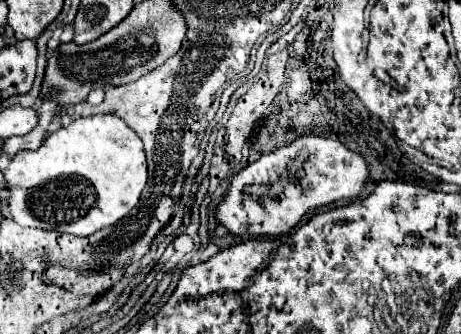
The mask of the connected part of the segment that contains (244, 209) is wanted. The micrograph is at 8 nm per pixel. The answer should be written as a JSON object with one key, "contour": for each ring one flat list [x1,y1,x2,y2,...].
{"contour":[[300,137,238,171,226,197,216,205,216,221,234,237,278,237,288,233,308,211,334,201,356,199,368,181,364,159,335,139]]}

